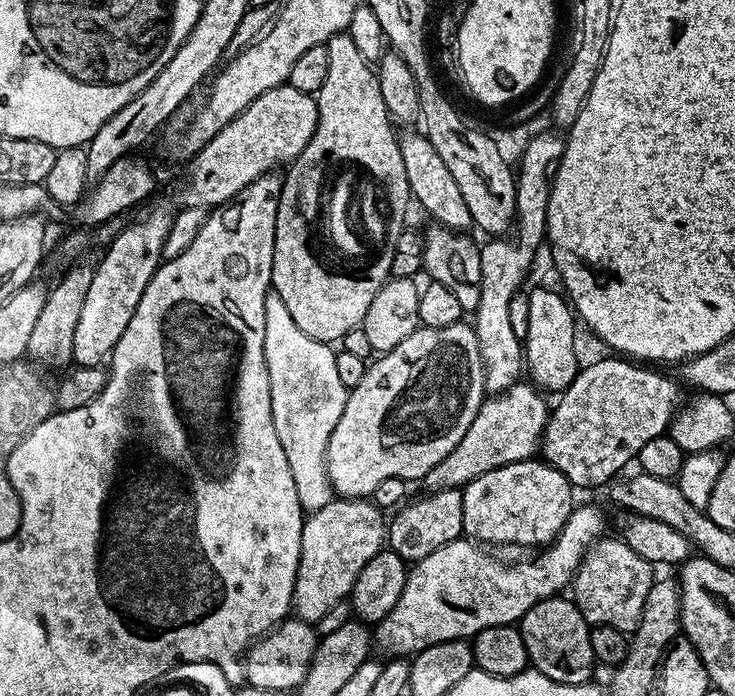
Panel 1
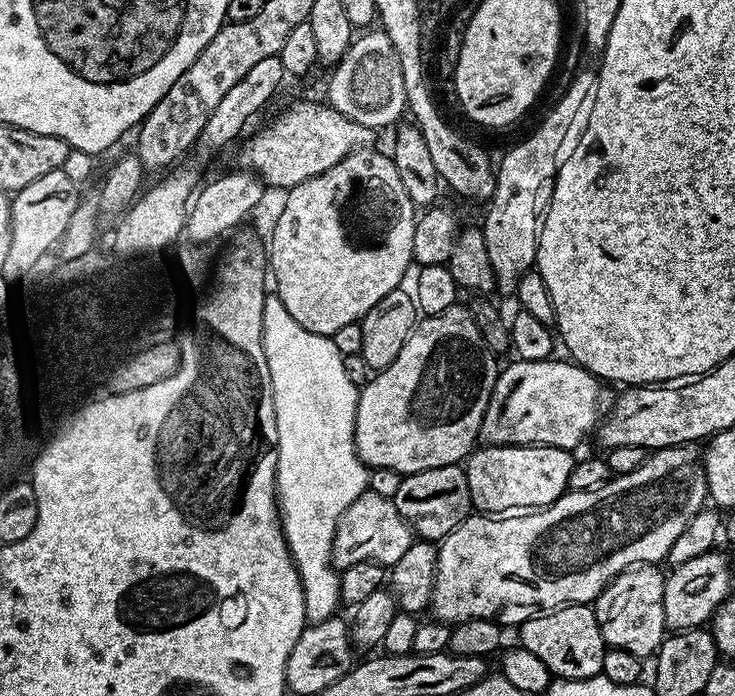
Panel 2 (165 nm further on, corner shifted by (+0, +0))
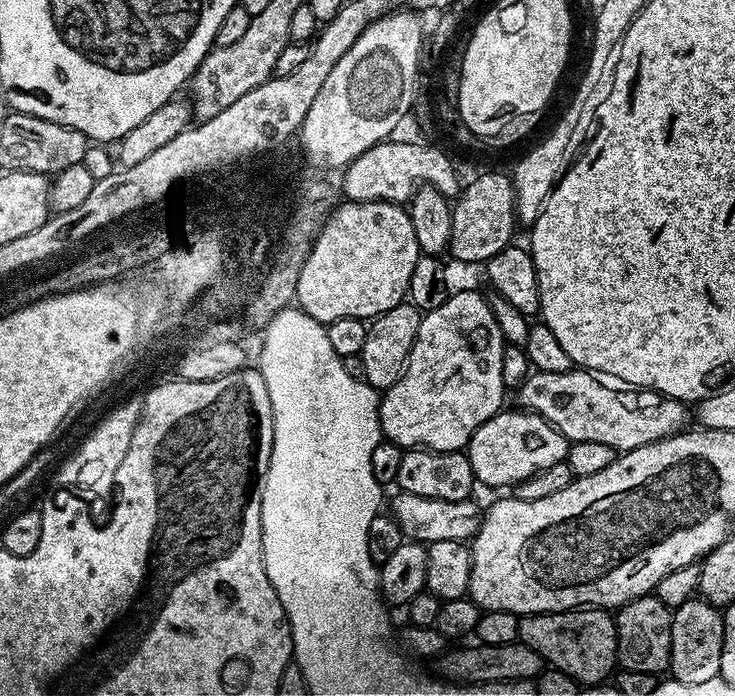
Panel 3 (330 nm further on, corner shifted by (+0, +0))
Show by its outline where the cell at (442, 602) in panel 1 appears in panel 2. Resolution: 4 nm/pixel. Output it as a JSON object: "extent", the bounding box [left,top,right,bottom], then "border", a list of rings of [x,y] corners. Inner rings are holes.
{"extent":[430,446,708,626],"border":[[[677,446],[674,448],[657,448],[651,454],[648,454],[645,460],[642,462],[637,469],[632,470],[629,473],[622,473],[620,475],[613,475],[612,479],[608,480],[601,488],[595,488],[594,490],[582,490],[581,492],[567,491],[563,496],[559,496],[553,504],[548,504],[545,508],[538,508],[535,510],[525,511],[523,514],[470,514],[459,526],[449,534],[445,536],[443,540],[439,541],[438,551],[436,554],[436,585],[432,591],[432,603],[430,605],[431,611],[433,612],[435,619],[443,620],[446,624],[453,626],[462,623],[464,620],[470,619],[486,619],[496,621],[501,626],[507,626],[507,624],[513,624],[513,626],[519,626],[524,621],[529,620],[532,616],[539,616],[546,612],[551,612],[553,608],[562,608],[566,604],[587,604],[591,605],[598,598],[598,594],[602,594],[602,590],[606,590],[606,586],[611,582],[618,574],[622,574],[627,568],[633,567],[638,564],[655,564],[659,565],[661,561],[665,559],[670,550],[670,546],[674,546],[674,542],[678,542],[678,534],[682,534],[682,530],[686,530],[686,526],[690,522],[690,518],[694,514],[698,514],[700,509],[705,507],[706,501],[708,500],[708,483],[704,477],[704,466],[699,455],[696,456],[691,452],[691,447],[688,446]]]}

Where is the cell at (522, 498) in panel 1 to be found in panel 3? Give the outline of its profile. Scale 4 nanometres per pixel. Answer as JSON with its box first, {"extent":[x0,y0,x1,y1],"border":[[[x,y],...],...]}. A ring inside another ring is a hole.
{"extent":[466,410,570,488],"border":[[[501,410],[489,418],[470,438],[466,455],[477,481],[488,488],[508,488],[568,459],[570,441],[541,416],[527,410]]]}

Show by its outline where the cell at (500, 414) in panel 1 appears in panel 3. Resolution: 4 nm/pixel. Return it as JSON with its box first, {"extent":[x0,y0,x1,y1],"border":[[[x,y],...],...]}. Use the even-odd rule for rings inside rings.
{"extent":[518,370,690,454],"border":[[[587,370],[533,371],[521,382],[518,395],[521,409],[541,416],[572,444],[602,442],[620,454],[675,436],[685,427],[684,419],[690,416],[689,409],[688,412],[684,409],[687,408],[685,401],[663,396],[660,392],[653,392],[651,388],[617,386]]]}

